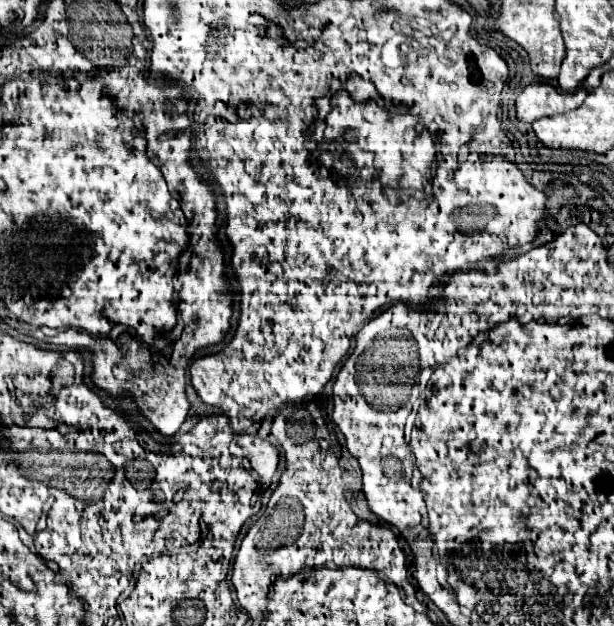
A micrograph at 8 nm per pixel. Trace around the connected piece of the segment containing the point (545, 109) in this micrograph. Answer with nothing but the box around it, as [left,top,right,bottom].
[516,83,586,123]

